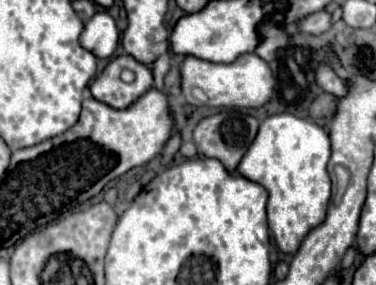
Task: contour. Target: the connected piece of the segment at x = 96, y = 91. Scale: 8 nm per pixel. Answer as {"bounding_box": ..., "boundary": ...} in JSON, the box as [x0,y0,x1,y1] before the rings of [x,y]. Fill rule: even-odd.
{"bounding_box":[91,56,153,110],"boundary":[[[117,56],[109,62],[109,66],[101,72],[101,76],[91,84],[91,96],[111,108],[125,110],[139,96],[143,96],[149,88],[153,88],[153,72],[147,64],[137,62],[133,56]],[[129,68],[137,74],[135,82],[125,84],[121,80],[121,72]]]}

